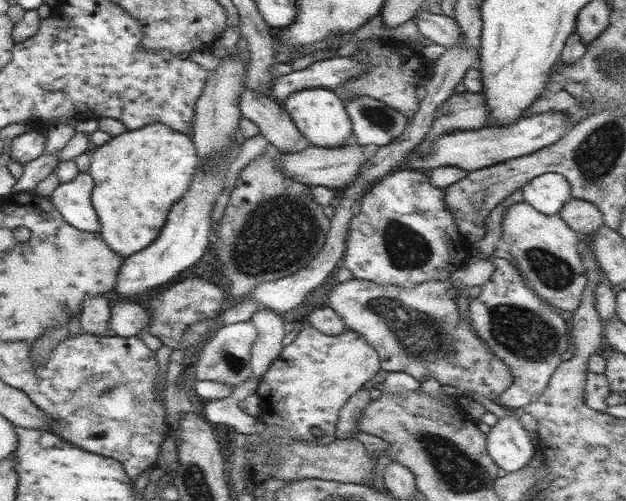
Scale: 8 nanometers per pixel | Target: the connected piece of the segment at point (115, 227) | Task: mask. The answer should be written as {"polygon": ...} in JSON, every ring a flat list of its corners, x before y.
{"polygon":[[162,122,112,136,90,156,88,171,94,179,91,202,98,214,99,233,124,258,156,240,172,206,190,188,200,163,192,138]]}

